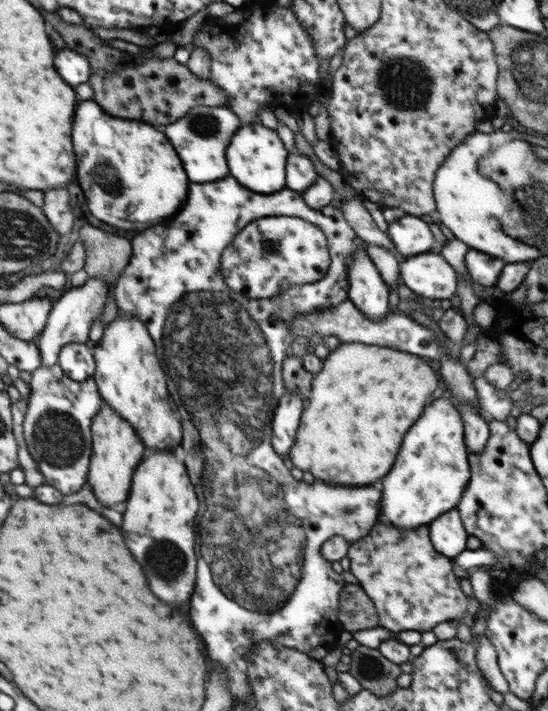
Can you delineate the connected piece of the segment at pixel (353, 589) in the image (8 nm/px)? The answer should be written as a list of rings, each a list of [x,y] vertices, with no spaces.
[[[346,584],[340,591],[338,620],[345,630],[356,632],[379,624],[379,616],[372,599],[360,585]]]

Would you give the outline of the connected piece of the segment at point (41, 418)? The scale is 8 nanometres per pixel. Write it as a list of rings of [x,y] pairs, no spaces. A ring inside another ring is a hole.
[[[60,365],[38,367],[31,372],[30,395],[23,420],[28,452],[44,475],[45,484],[69,495],[86,486],[92,455],[92,417],[104,400],[92,377],[76,381]]]

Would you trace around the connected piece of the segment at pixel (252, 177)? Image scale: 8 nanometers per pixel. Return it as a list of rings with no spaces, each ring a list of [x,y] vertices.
[[[261,122],[243,123],[228,144],[230,176],[234,176],[240,184],[244,184],[246,188],[254,192],[264,192],[264,194],[276,192],[285,187],[284,164],[286,164],[289,153],[276,131],[264,127]]]

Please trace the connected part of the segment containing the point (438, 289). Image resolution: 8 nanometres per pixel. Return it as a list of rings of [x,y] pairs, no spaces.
[[[420,253],[400,260],[399,275],[418,297],[444,300],[456,294],[457,272],[438,253]]]

